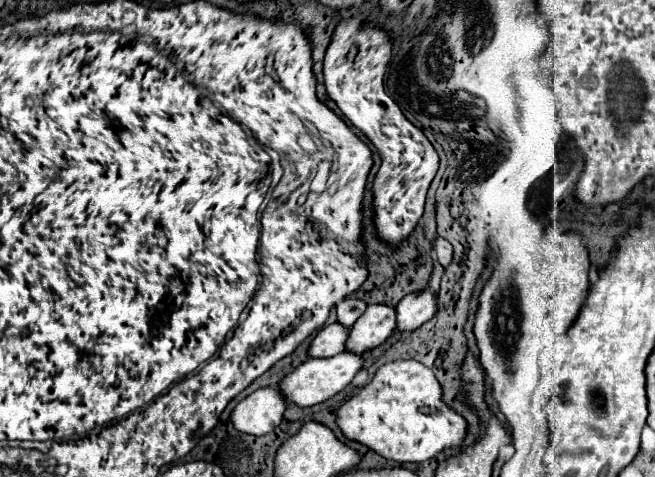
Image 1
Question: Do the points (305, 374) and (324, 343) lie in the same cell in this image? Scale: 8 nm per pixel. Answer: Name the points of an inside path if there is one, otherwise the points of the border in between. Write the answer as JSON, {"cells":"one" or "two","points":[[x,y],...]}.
{"cells":"two","points":[[311,358],[334,357],[334,355],[339,355],[340,353],[343,353],[347,350]]}

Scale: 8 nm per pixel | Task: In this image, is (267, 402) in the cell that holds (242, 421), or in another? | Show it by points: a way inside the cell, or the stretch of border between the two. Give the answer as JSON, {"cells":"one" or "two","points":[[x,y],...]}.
{"cells":"one","points":[[252,410]]}

